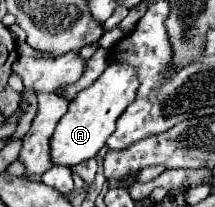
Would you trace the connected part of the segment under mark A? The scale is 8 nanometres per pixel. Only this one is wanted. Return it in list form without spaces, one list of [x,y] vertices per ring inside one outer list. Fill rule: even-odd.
[[[109,64],[109,68],[87,88],[83,88],[77,98],[69,104],[67,114],[59,120],[51,136],[51,162],[55,166],[75,166],[93,158],[103,146],[109,134],[115,130],[117,116],[133,102],[137,94],[137,78],[125,64]]]

